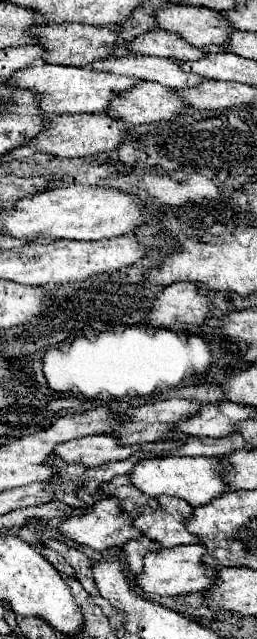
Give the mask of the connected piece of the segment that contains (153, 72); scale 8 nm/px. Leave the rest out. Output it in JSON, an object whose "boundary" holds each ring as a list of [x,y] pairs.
{"boundary":[[[146,55],[112,57],[98,61],[90,67],[96,71],[110,71],[116,75],[134,75],[142,81],[156,81],[174,89],[198,87],[200,83],[208,81],[202,75],[180,71],[180,59],[164,59],[164,57],[146,57]]]}

